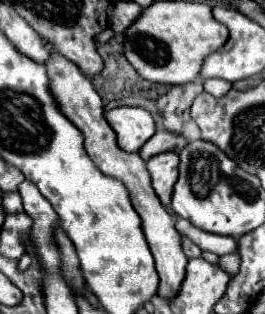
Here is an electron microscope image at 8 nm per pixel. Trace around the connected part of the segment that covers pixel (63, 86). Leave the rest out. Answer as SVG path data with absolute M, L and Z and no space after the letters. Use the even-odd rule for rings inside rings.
M43 40L43 44L49 50L49 60L45 66L47 66L47 76L49 76L49 92L57 104L57 108L61 110L61 114L69 122L73 122L81 130L81 134L85 138L85 150L87 150L89 158L93 160L93 164L105 176L117 178L127 186L131 204L133 204L135 212L141 216L143 232L145 232L145 238L149 242L149 248L151 248L151 254L155 258L155 266L157 266L157 272L161 278L157 294L163 298L173 298L175 292L179 290L179 284L183 282L185 266L187 266L187 258L185 258L185 254L181 250L181 242L179 242L179 232L175 230L175 220L165 212L159 198L155 196L155 192L151 188L149 172L147 172L141 156L139 154L127 154L117 146L115 132L111 130L111 126L103 118L103 100L97 94L93 82L77 68L77 64L73 64L69 58L59 54L47 40Z

